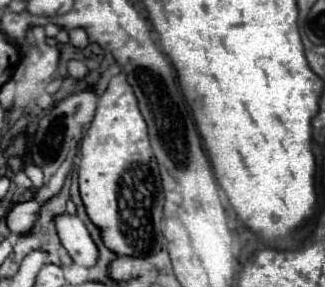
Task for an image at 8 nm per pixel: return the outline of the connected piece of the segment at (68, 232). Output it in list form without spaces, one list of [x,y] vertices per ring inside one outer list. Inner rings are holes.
[[[58,215],[56,229],[60,235],[62,245],[70,253],[76,265],[94,267],[98,261],[98,247],[92,241],[86,225],[80,221],[78,215]]]

